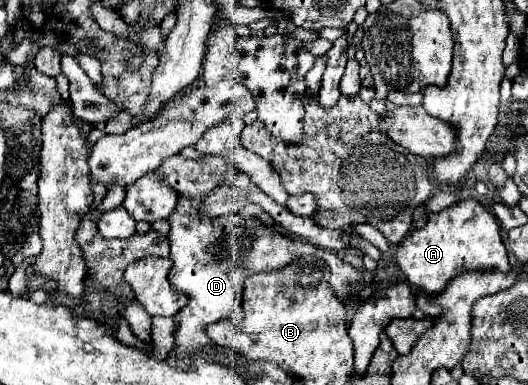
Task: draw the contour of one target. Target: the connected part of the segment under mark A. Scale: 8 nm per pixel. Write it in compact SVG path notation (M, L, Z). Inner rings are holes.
M474 199L460 201L440 213L430 213L428 223L398 245L396 261L408 277L408 283L430 295L444 291L454 275L458 277L464 271L510 271L508 253L500 237L500 225L496 217L492 217L488 209Z

